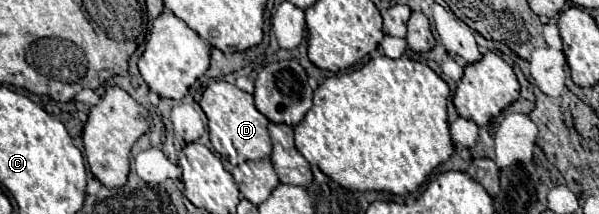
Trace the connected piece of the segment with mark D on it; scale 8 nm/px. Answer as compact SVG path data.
M215 81L203 91L199 105L201 105L203 113L207 115L211 145L221 155L221 159L232 163L232 167L271 155L271 139L269 139L269 131L267 131L269 119L255 109L253 95L237 89L231 83Z

